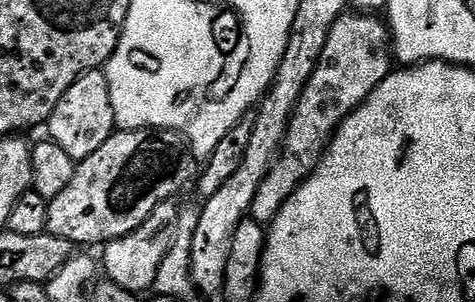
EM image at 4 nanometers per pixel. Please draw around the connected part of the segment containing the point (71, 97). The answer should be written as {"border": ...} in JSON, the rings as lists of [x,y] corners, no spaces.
{"border":[[[105,71],[84,72],[76,78],[76,82],[72,82],[72,86],[68,86],[60,102],[56,102],[56,110],[52,110],[49,128],[52,143],[60,146],[60,150],[64,150],[64,154],[76,162],[87,160],[96,154],[96,150],[100,150],[100,146],[104,146],[104,142],[108,142],[108,138],[116,131],[116,125]]]}

